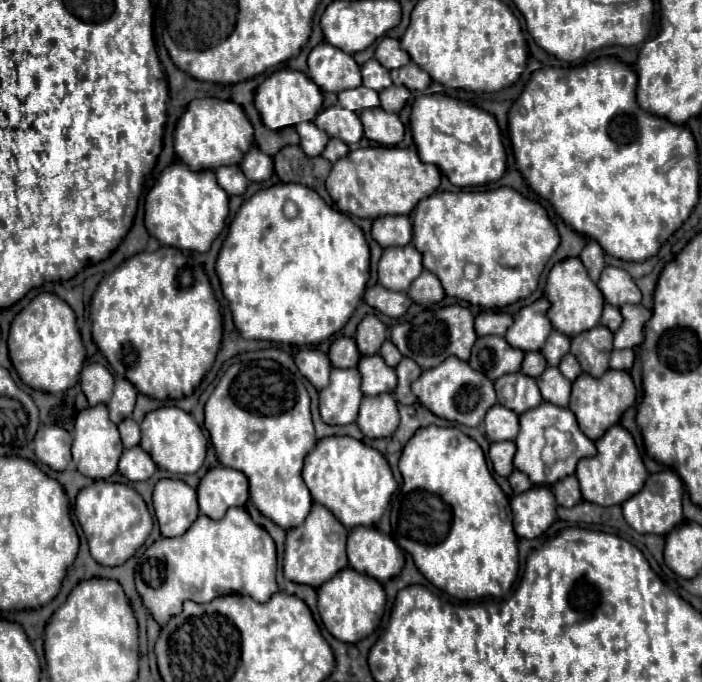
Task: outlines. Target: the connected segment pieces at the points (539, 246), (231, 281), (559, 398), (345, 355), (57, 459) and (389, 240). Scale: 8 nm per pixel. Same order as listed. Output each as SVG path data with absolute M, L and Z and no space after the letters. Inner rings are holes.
M508 186L476 192L474 190L436 192L418 202L412 214L412 222L414 222L412 244L416 246L416 250L422 252L424 268L432 270L440 278L444 292L458 300L466 300L470 304L486 308L504 308L520 298L530 296L538 286L546 262L560 244L558 230L550 222L546 208L536 200L524 198L520 192Z
M288 182L288 184L274 184L270 188L262 188L258 190L252 198L248 198L240 210L236 212L234 220L228 226L228 236L220 248L218 260L216 260L216 272L222 284L222 292L230 302L230 310L234 316L234 324L240 330L240 334L244 338L254 338L254 340L270 340L270 342L286 342L286 344L318 344L326 338L330 338L334 332L338 332L354 314L354 310L358 308L364 290L366 290L366 282L370 276L370 248L366 244L364 232L360 230L360 226L356 226L344 212L328 206L312 188L304 186L304 184L296 184L296 182ZM292 200L298 206L298 214L294 218L286 218L284 214L284 204Z
M548 366L536 378L536 384L546 402L552 402L556 406L568 406L568 390L570 390L572 382L568 378L564 378L564 374L556 366Z
M340 336L332 342L330 350L328 350L328 356L330 356L330 362L332 366L356 366L356 362L360 360L360 352L358 352L358 346L354 342L354 338L348 338L348 336Z
M40 426L34 438L36 458L52 470L64 470L72 460L72 436L60 426Z
M402 214L380 216L372 224L372 238L382 248L406 246L412 240L412 222L408 216L402 216Z

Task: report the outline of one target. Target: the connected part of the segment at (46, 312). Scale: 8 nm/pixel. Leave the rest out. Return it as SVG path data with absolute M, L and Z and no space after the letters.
M52 292L38 294L20 314L16 314L10 326L8 352L12 366L24 384L52 394L72 388L86 360L74 310Z

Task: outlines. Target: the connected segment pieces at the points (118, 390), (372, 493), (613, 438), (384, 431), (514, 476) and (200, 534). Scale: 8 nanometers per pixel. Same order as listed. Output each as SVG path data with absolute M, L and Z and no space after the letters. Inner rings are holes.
M116 378L114 396L108 402L110 418L112 418L114 424L120 424L124 418L132 416L136 396L138 396L138 390L132 386L132 382L128 382L126 378Z
M326 436L318 440L306 456L302 476L312 498L328 506L346 528L374 526L384 514L392 492L398 488L386 458L376 448L350 436Z
M620 424L610 426L604 432L604 436L596 440L596 448L598 448L598 454L590 458L582 458L576 468L576 478L580 480L580 490L584 500L600 506L614 506L614 504L622 504L632 494L642 490L648 478L648 472L642 464L642 458L638 454L632 434L624 426Z
M390 392L378 396L364 396L358 412L358 426L370 438L390 436L400 422L398 404Z
M514 470L514 472L510 474L508 482L510 482L510 486L512 486L512 490L514 490L516 494L520 494L520 492L524 492L524 490L532 488L530 478L528 478L524 472L520 472L520 470Z
M230 508L222 520L200 514L186 534L148 546L136 568L136 590L160 626L180 614L184 600L210 602L224 594L248 594L256 602L268 602L278 592L274 540L244 508Z

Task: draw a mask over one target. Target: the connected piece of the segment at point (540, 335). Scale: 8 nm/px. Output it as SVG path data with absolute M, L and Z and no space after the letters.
M540 298L530 306L520 308L514 314L514 324L508 328L504 336L508 338L508 344L524 352L540 350L552 330L552 324L548 320L548 308L550 308L548 298Z

